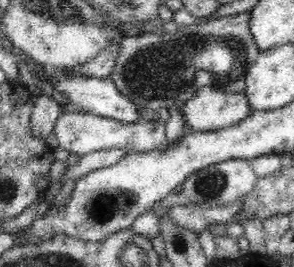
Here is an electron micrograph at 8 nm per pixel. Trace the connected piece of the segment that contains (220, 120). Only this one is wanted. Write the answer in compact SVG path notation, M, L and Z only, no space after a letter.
M213 86L200 87L181 109L188 131L213 131L235 125L251 113L245 92L227 93Z

